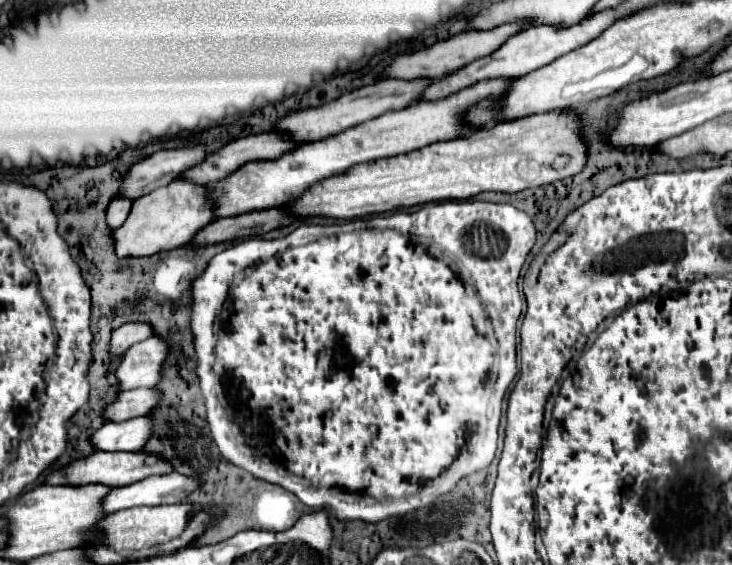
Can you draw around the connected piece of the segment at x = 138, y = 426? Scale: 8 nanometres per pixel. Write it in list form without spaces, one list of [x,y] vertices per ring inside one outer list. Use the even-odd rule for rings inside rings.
[[[138,416],[102,426],[92,436],[92,442],[104,452],[140,452],[148,444],[148,438],[152,438],[152,418]]]

